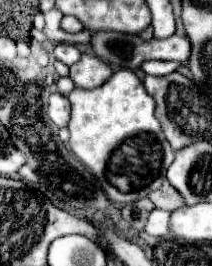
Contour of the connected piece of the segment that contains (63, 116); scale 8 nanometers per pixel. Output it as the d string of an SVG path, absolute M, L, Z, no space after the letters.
M52 93L50 95L50 105L48 105L48 115L58 127L68 127L70 101L64 95L60 95L60 93Z

